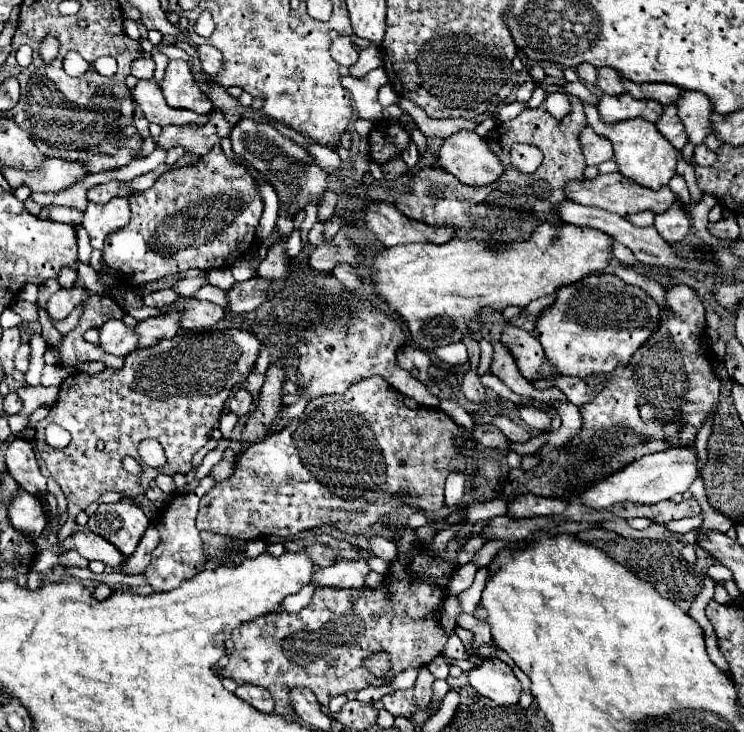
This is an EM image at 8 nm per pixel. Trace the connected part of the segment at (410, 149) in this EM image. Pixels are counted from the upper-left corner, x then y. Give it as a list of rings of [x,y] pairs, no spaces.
[[[410,141],[408,143],[408,147],[404,149],[404,153],[402,153],[402,159],[408,163],[408,167],[410,169],[414,169],[416,167],[416,163],[418,163],[418,147],[416,147],[416,143],[414,141]]]

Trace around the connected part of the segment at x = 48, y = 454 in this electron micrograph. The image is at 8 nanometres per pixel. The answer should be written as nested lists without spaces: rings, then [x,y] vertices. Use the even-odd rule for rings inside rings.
[[[224,329],[224,331],[190,331],[190,333],[178,333],[174,339],[164,339],[164,343],[158,343],[152,349],[136,349],[124,357],[124,367],[120,371],[104,369],[102,375],[88,375],[88,373],[72,373],[62,385],[60,395],[56,403],[52,405],[46,419],[38,421],[36,425],[36,449],[38,455],[44,459],[50,475],[60,485],[60,489],[66,495],[68,501],[68,519],[56,533],[58,541],[58,553],[64,553],[64,539],[70,537],[76,529],[76,515],[84,509],[88,509],[92,503],[96,503],[104,493],[116,491],[126,497],[142,495],[148,487],[148,483],[164,473],[164,475],[176,475],[176,473],[190,473],[192,471],[192,455],[202,449],[212,429],[218,425],[220,411],[224,409],[224,403],[230,395],[230,391],[236,385],[242,385],[248,379],[248,373],[258,357],[260,351],[260,339],[254,331],[242,331],[242,329]],[[48,423],[58,423],[64,429],[70,431],[72,441],[64,449],[54,449],[44,439],[44,427]],[[142,439],[156,439],[162,443],[166,451],[166,465],[160,469],[152,469],[142,463],[144,473],[140,477],[124,473],[122,469],[122,457],[130,455],[140,461],[138,455],[138,443]],[[104,441],[104,451],[96,449],[96,443]]]

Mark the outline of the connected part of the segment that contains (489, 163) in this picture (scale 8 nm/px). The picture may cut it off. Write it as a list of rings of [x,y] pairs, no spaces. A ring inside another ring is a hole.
[[[460,129],[442,141],[434,165],[456,175],[464,185],[488,185],[504,173],[484,139],[468,129]]]

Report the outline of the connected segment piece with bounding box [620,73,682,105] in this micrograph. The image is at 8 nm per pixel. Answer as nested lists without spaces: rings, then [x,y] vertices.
[[[620,73],[620,79],[622,79],[622,85],[626,89],[626,93],[630,93],[632,97],[636,99],[654,99],[662,105],[670,105],[670,103],[676,103],[678,95],[682,93],[678,87],[672,87],[668,83],[654,83],[654,85],[636,85],[632,81],[628,81],[622,73]]]

